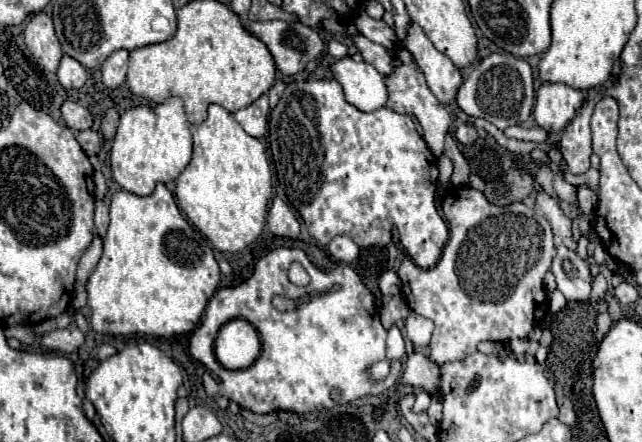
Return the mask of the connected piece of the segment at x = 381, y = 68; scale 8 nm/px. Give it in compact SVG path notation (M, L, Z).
M348 24L348 36L354 38L354 44L356 44L356 48L360 50L364 62L372 64L382 76L390 76L390 74L394 72L392 54L390 54L384 46L374 44L374 42L370 42L370 40L364 38L364 36L356 36L356 32L358 32L356 26L354 26L354 24Z

